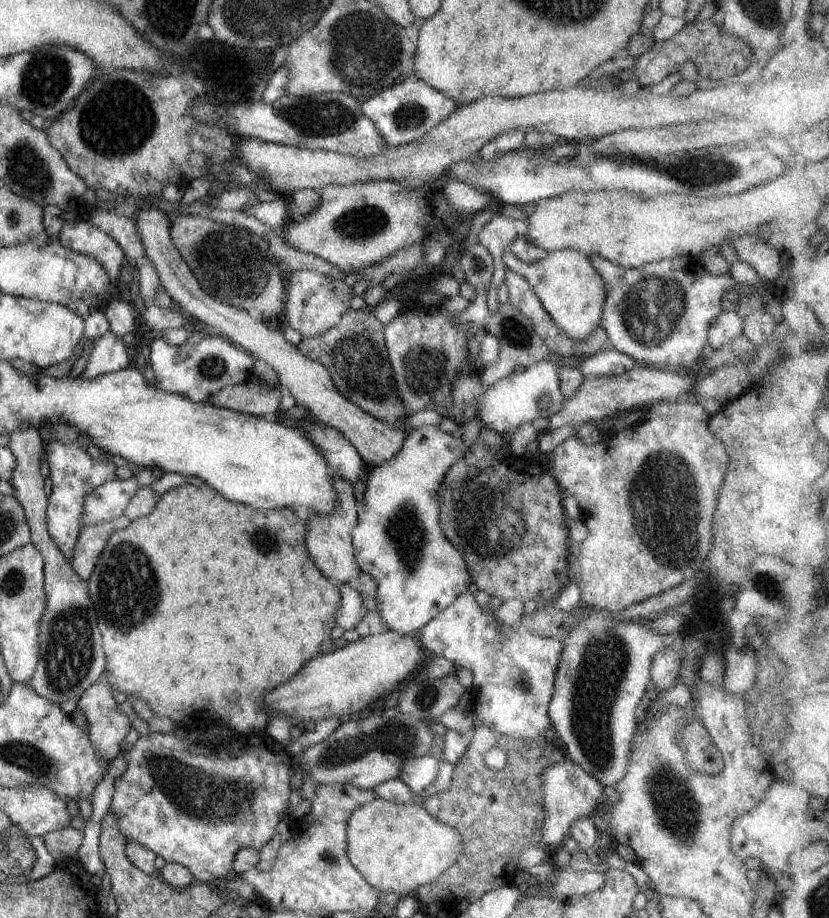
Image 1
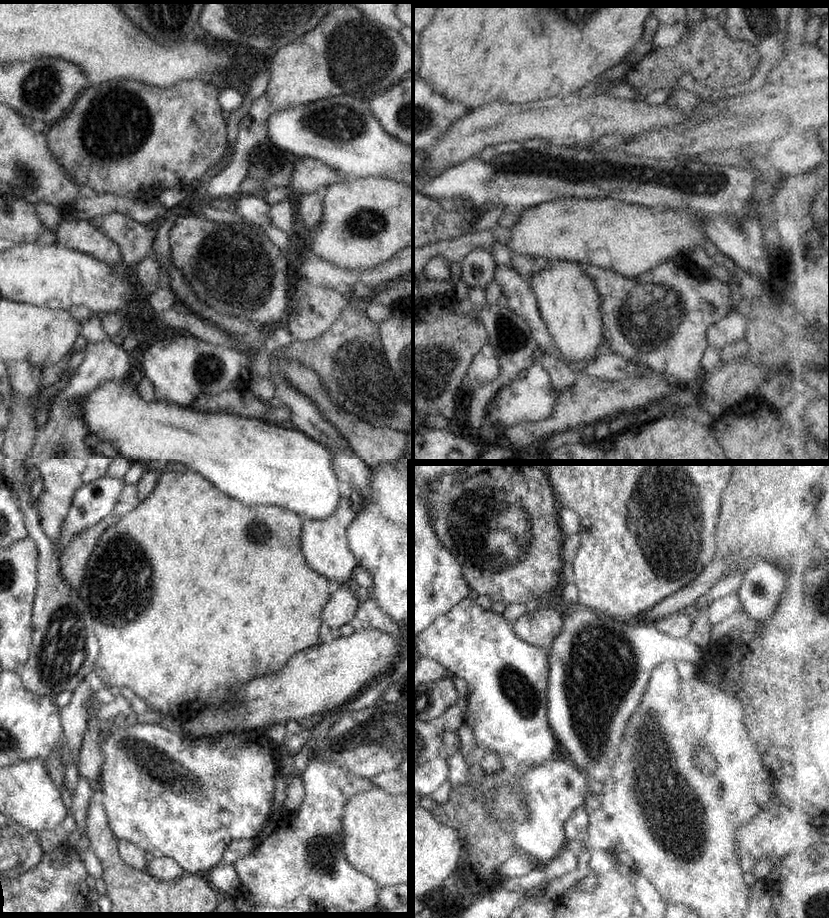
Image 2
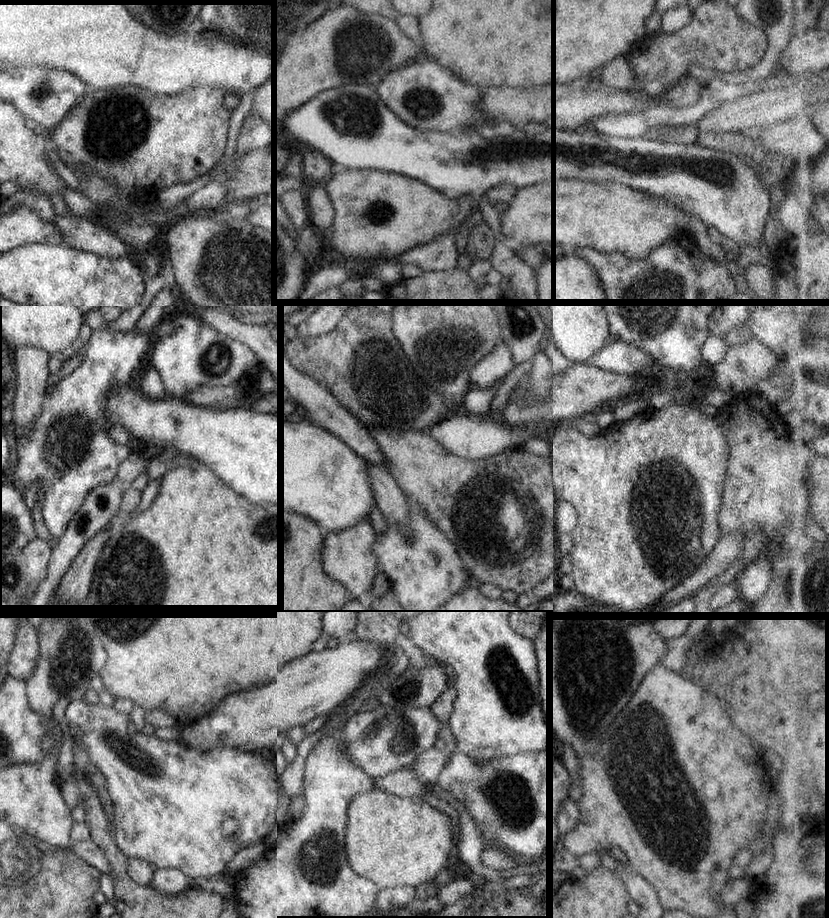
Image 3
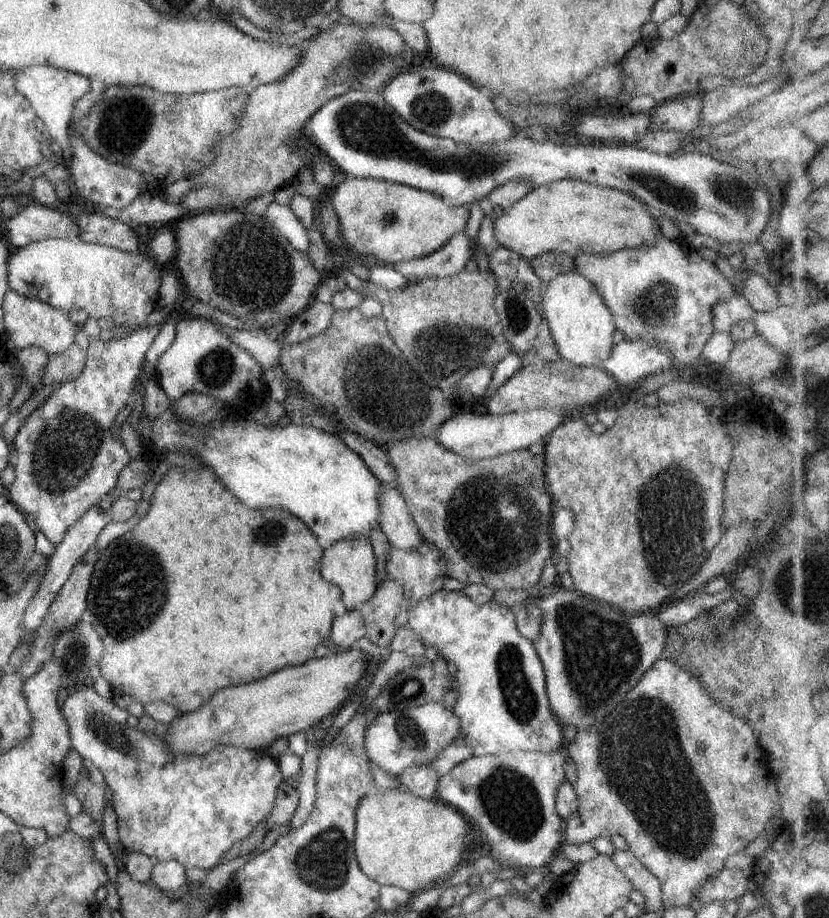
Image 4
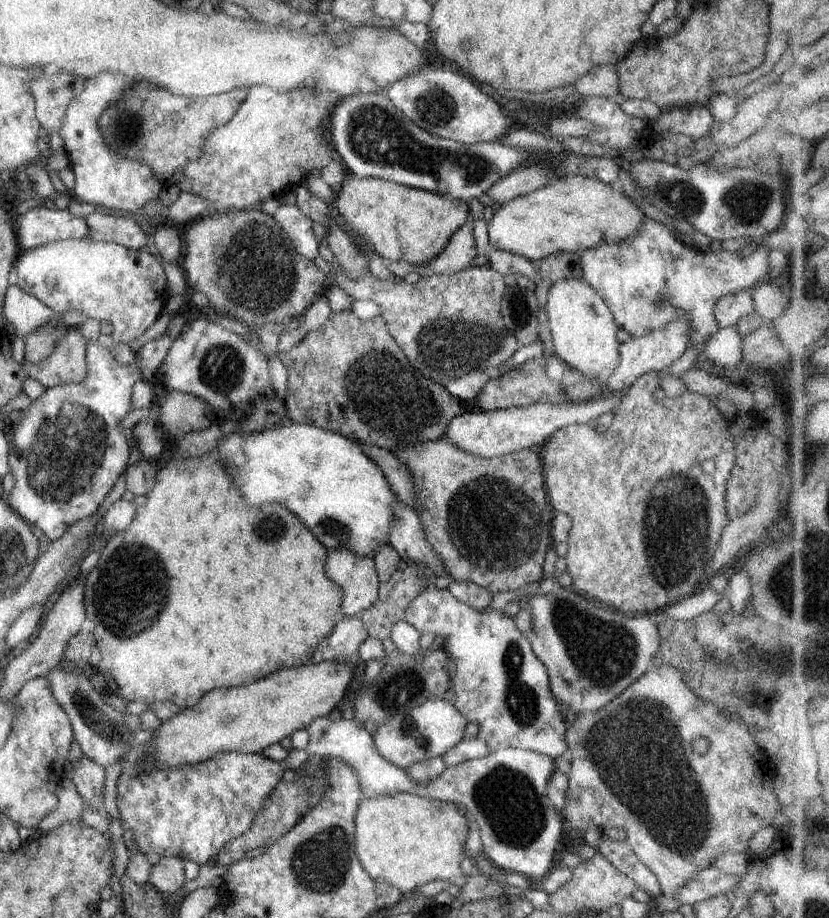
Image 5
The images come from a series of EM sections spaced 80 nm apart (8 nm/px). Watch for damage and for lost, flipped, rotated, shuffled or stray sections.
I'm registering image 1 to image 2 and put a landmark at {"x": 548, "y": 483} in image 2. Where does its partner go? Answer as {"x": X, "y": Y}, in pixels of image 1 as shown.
{"x": 548, "y": 476}

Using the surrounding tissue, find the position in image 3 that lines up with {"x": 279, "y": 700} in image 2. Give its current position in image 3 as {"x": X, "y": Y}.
{"x": 280, "y": 705}

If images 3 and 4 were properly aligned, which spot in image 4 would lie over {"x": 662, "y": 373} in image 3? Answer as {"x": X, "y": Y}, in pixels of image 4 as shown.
{"x": 663, "y": 373}

